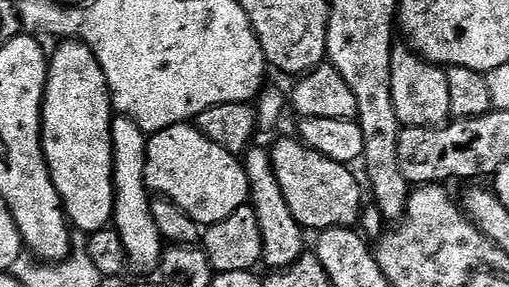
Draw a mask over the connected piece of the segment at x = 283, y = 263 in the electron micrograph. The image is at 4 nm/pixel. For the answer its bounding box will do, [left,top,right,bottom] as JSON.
[242,147,305,271]

